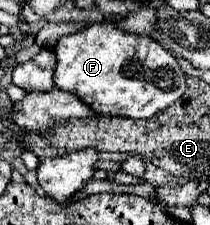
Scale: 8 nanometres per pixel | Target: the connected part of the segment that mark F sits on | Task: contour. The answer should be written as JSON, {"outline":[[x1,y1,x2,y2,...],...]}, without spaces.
{"outline":[[109,21,61,37,53,51,57,55,55,87,77,95,99,115,149,119,173,105,187,89,185,75,167,49,151,37,125,33]]}

